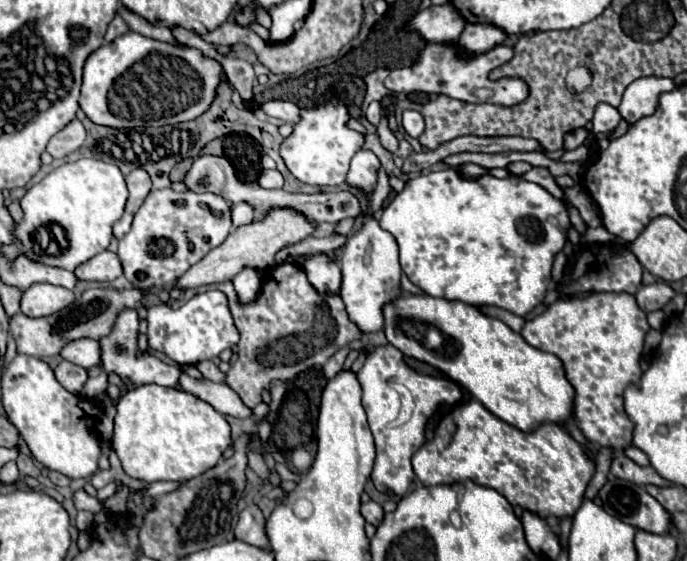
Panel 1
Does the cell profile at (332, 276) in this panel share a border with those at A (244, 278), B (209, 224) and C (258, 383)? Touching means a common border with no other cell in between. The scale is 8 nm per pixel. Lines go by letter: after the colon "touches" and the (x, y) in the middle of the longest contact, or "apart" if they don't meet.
A: apart
B: apart
C: touches (314, 286)

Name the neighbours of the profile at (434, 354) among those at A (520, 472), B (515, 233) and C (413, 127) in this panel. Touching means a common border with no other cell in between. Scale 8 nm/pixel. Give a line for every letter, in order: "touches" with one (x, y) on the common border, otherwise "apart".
A: touches (506, 421)
B: touches (450, 299)
C: apart

